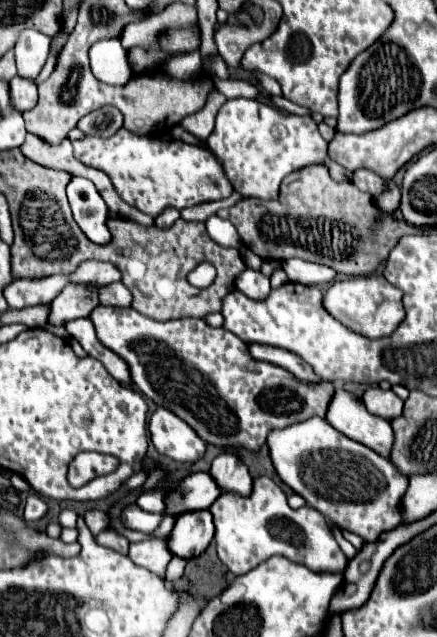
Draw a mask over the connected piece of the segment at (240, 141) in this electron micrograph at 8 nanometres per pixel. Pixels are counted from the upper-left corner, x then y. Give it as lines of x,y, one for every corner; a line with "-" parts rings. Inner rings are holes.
227,100
217,112
215,130
207,138
207,146
223,162
233,188
245,198
253,196
261,200
277,200
279,184
287,174
315,164
327,166
337,182
353,180
349,170
329,158
327,142
321,138
317,124
309,116
295,116
261,100

